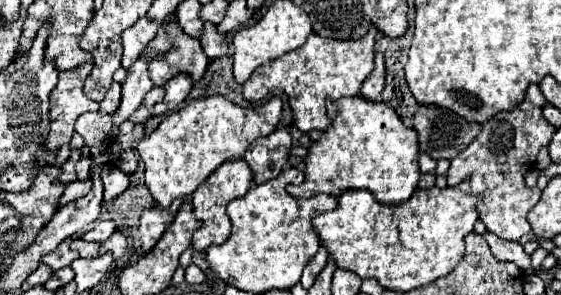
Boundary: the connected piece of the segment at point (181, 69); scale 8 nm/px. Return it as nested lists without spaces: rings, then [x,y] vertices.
[[[168,20],[166,24],[170,38],[174,38],[174,50],[166,54],[166,58],[158,58],[158,62],[150,62],[150,78],[156,86],[166,86],[170,78],[176,74],[190,74],[194,84],[204,76],[208,58],[198,40],[186,36],[176,20]]]

